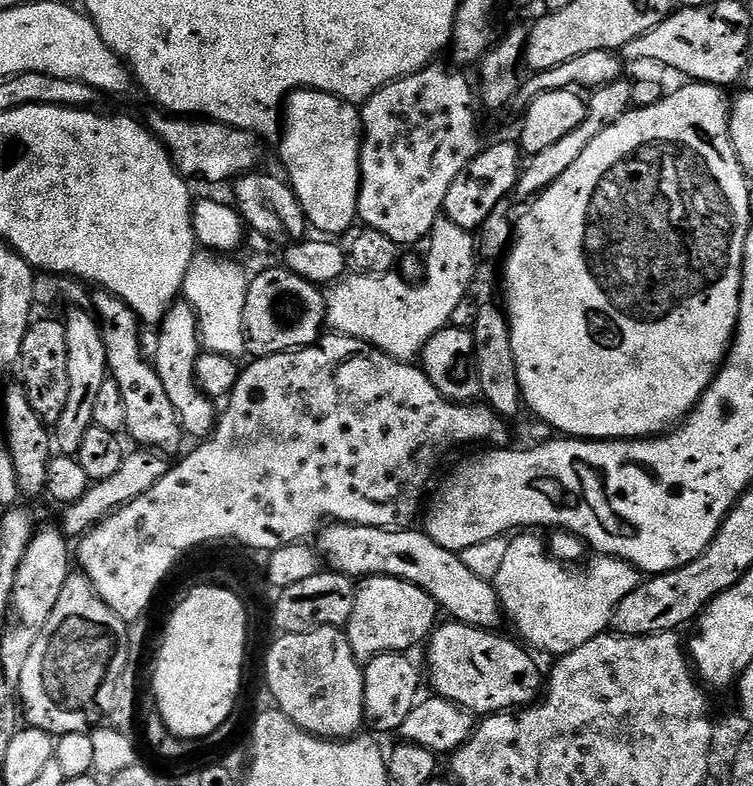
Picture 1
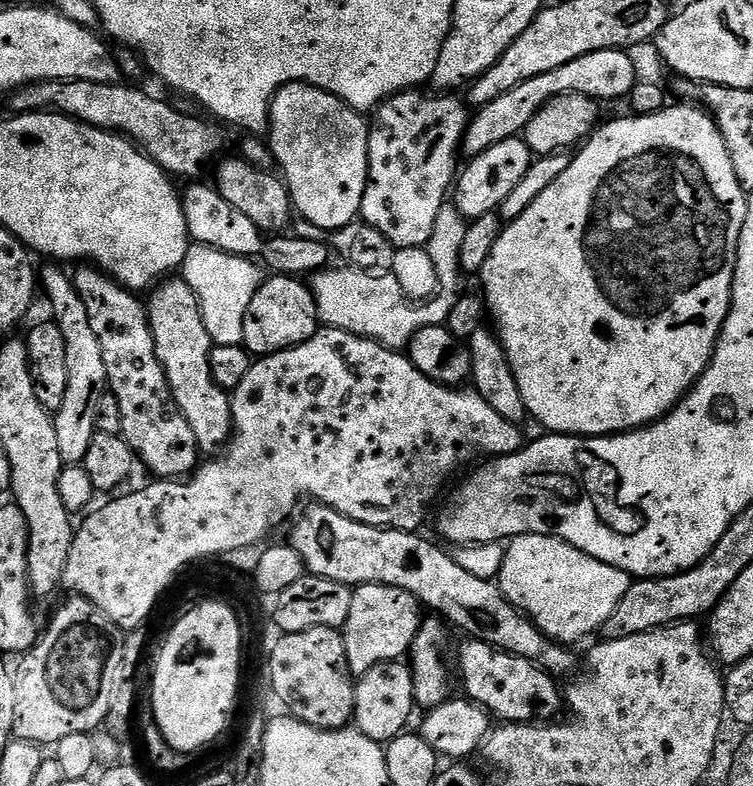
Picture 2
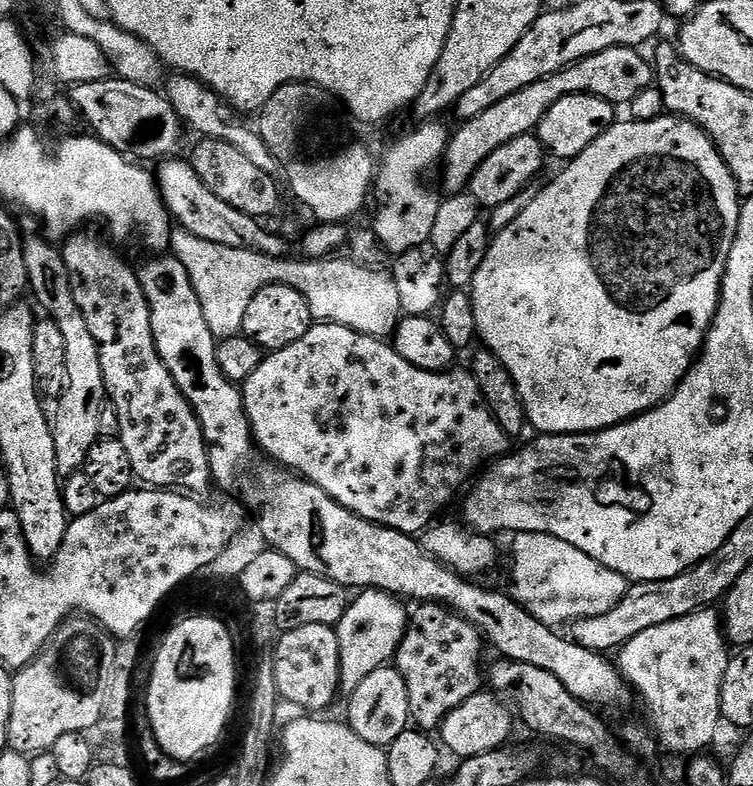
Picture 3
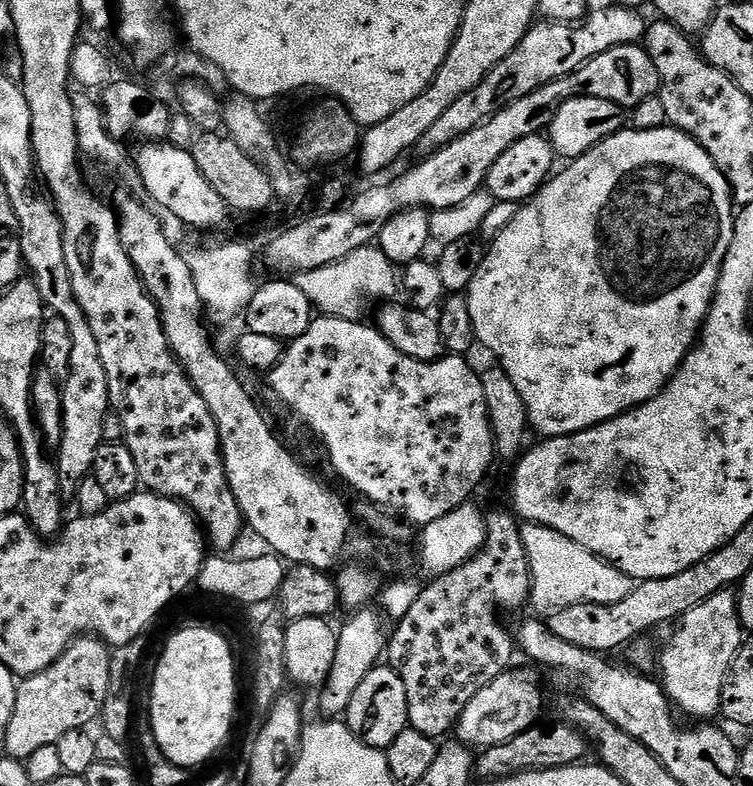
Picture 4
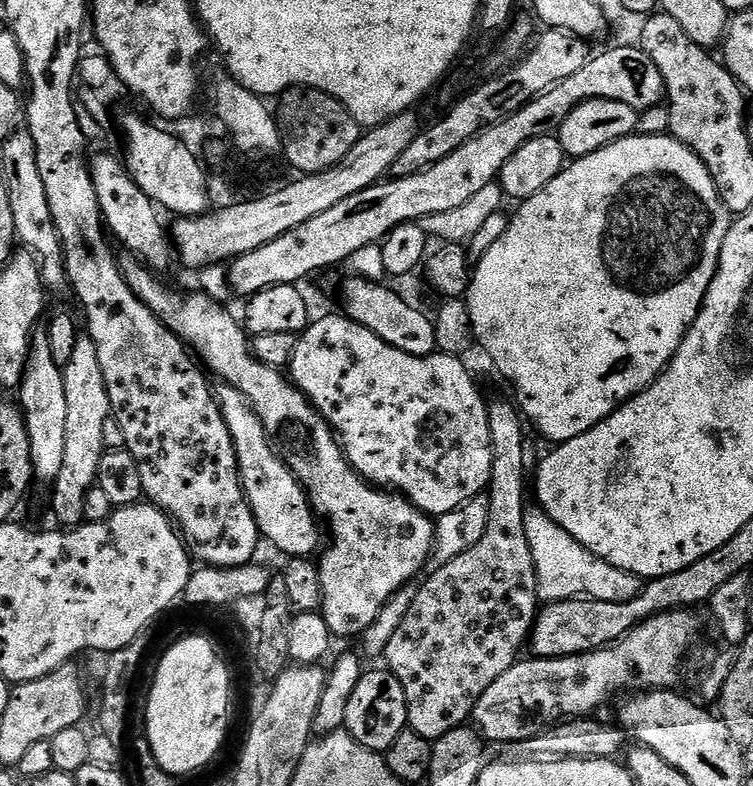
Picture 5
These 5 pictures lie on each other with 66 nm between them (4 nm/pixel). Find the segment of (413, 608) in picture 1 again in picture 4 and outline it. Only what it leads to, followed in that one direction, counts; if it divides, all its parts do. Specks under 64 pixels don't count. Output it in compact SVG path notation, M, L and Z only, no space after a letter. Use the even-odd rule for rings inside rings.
M356 610L349 616L352 617L344 625L339 625L334 650L334 666L330 666L330 674L318 692L320 712L324 715L321 717L324 718L340 718L347 713L350 698L354 698L354 693L357 692L362 678L366 678L370 670L378 667L386 652L385 621L379 611Z

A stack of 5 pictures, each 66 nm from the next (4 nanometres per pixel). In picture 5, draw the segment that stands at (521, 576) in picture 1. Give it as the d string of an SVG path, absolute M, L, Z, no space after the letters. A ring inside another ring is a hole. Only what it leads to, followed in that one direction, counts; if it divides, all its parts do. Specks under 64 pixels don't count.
M529 507L525 511L524 521L526 522L526 542L530 542L530 554L534 554L534 570L538 582L536 594L541 601L587 598L602 602L626 602L640 595L641 577L630 574L626 570L618 570L618 566L610 566L610 562L586 550L573 536L566 534L562 526L554 523L544 513L543 508Z

